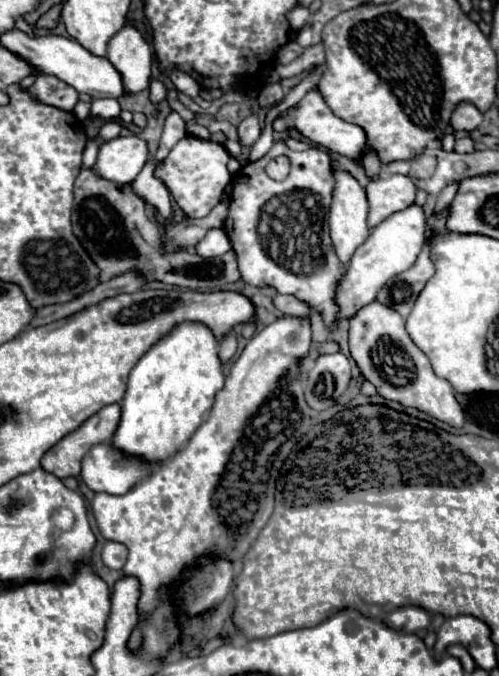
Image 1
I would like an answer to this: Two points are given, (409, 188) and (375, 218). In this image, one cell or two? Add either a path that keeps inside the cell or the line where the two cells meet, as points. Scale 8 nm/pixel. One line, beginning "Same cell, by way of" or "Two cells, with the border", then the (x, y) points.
Same cell, by way of (400, 195), (395, 202)

